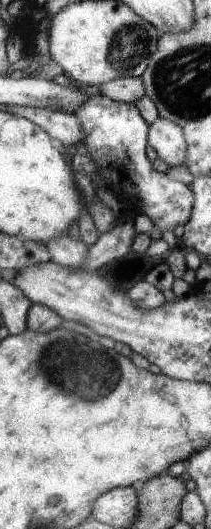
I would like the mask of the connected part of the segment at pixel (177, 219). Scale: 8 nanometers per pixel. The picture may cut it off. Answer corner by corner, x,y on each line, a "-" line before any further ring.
94,95
80,104
74,115
83,132
81,141
96,164
94,176
119,199
122,207
130,203
137,215
148,216
162,234
188,224
195,195
190,186
152,169
153,163
146,155
146,133
150,127
138,107

